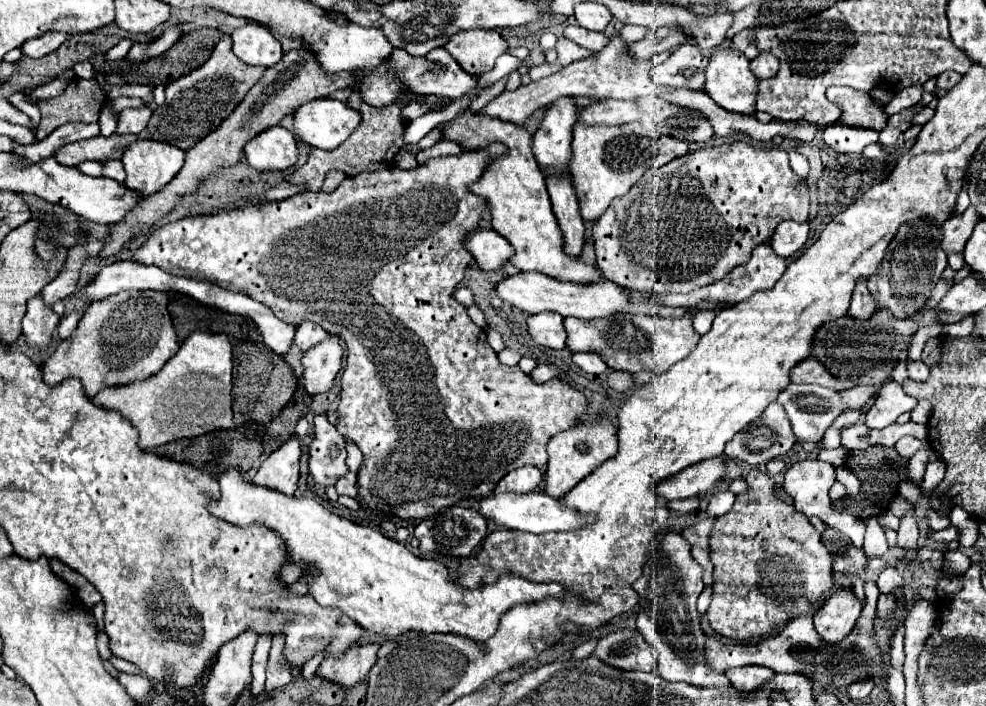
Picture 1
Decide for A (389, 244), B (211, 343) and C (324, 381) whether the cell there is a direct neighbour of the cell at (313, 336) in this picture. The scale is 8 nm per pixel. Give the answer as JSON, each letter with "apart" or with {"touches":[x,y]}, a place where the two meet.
{"A":{"touches":[315,322]},"B":"apart","C":{"touches":[316,344]}}

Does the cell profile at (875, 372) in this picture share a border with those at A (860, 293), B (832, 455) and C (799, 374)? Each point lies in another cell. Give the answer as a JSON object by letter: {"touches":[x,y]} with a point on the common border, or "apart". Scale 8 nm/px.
{"A":{"touches":[862,318]},"B":"apart","C":{"touches":[826,368]}}

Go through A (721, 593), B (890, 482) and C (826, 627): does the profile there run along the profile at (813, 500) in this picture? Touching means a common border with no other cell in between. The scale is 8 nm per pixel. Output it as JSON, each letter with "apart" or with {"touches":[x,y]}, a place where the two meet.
{"A":{"touches":[794,504]},"B":{"touches":[852,515]},"C":"apart"}

